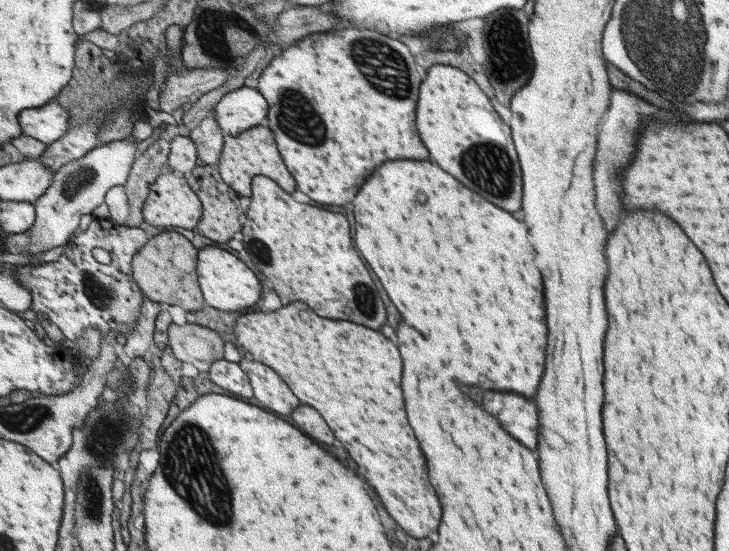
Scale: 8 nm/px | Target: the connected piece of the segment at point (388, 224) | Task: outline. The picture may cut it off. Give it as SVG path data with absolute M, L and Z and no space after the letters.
M395 160L395 162L387 162L387 164L379 164L379 168L375 168L375 176L371 176L371 180L367 180L367 184L363 184L363 192L359 192L359 196L355 196L355 244L359 244L359 252L363 252L363 260L365 264L371 264L371 272L375 272L375 276L379 276L379 280L383 280L383 288L387 288L387 296L393 302L393 306L397 308L397 312L401 314L405 324L415 324L415 328L419 328L419 332L423 332L423 336L427 336L429 340L437 342L437 344L445 344L445 348L451 348L449 352L459 356L457 360L453 360L455 368L463 368L463 372L453 372L455 380L463 382L463 384L473 384L479 386L483 390L497 390L497 392L513 392L526 398L531 398L537 391L541 373L543 373L543 356L545 356L545 310L543 310L543 294L541 294L541 276L537 272L537 268L531 264L533 260L533 248L527 244L527 228L517 222L515 218L511 218L507 212L499 210L497 206L489 204L487 200L483 200L481 196L477 196L475 192L467 190L465 186L461 186L457 180L453 180L449 174L445 174L441 168L437 168L431 162L417 162L417 160Z

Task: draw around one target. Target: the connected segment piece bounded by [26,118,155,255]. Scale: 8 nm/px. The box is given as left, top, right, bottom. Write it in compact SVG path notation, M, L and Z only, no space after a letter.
M137 118L131 138L101 144L82 159L71 161L55 172L50 190L35 204L37 219L28 230L32 243L26 247L26 254L36 255L67 244L69 238L78 231L81 217L84 214L93 214L99 205L105 203L109 189L127 183L131 167L141 153L139 146L143 144L142 140L153 136L153 130L155 127L149 122Z

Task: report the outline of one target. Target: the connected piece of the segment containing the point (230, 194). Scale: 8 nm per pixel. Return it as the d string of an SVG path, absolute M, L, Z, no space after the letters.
M200 163L195 170L191 171L188 182L203 200L203 220L199 223L197 231L216 243L227 243L231 238L239 237L246 216L245 210L241 208L241 195L223 180L220 167Z

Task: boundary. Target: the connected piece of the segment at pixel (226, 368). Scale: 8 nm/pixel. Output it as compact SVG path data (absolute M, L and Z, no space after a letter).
M218 360L212 364L209 372L210 380L229 392L235 392L243 398L254 399L255 392L251 384L250 376L240 363L229 362L229 360Z

